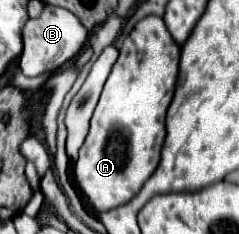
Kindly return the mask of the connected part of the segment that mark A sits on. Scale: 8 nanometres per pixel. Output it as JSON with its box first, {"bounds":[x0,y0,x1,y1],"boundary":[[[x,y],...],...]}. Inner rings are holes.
{"bounds":[74,16,180,212],"boundary":[[[146,16],[142,18],[128,38],[120,46],[118,60],[114,62],[96,110],[90,120],[90,132],[86,136],[84,146],[80,148],[80,156],[74,164],[76,184],[88,202],[94,206],[96,212],[106,212],[118,208],[120,204],[130,202],[142,184],[152,176],[160,162],[160,148],[166,136],[166,110],[174,96],[174,84],[178,76],[178,60],[180,60],[180,46],[170,36],[164,20],[160,16]]]}

